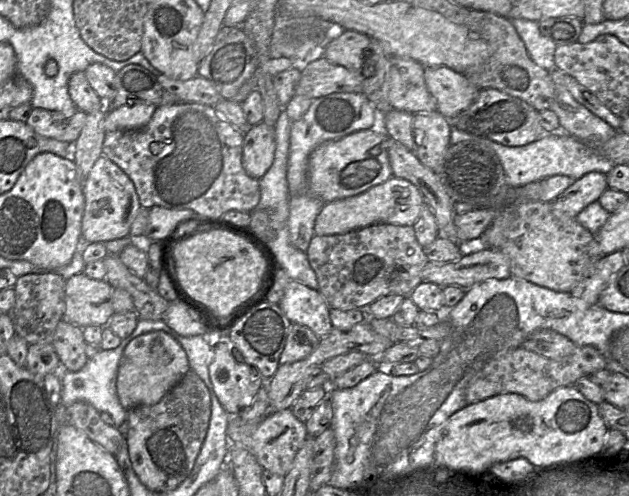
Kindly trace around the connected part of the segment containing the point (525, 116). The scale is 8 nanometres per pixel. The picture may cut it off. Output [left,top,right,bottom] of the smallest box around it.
[451,89,544,146]

